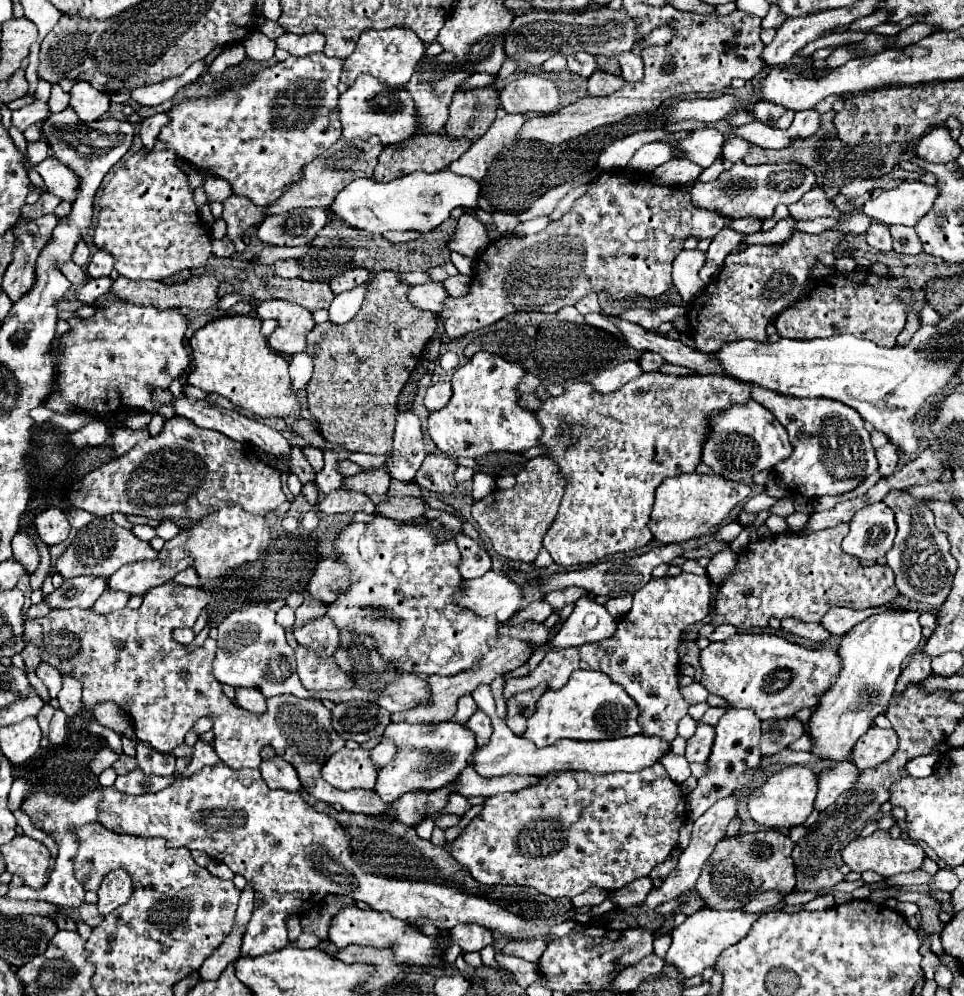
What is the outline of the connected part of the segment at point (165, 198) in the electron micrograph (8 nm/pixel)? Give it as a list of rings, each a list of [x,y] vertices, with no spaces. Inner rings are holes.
[[[155,140],[155,146],[145,150],[137,150],[129,156],[113,174],[109,184],[105,186],[101,200],[99,222],[95,226],[93,242],[99,248],[107,248],[113,252],[117,264],[115,270],[131,280],[163,280],[179,270],[205,268],[207,258],[211,254],[211,240],[197,216],[197,204],[193,200],[193,190],[189,186],[189,178],[183,170],[177,168],[177,152],[169,150],[163,140]]]

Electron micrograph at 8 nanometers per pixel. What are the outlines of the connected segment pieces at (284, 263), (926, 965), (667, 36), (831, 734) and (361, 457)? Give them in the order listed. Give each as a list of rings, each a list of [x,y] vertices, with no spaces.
[[[281,260],[273,264],[273,274],[281,278],[299,278],[301,274],[301,262],[299,260]]]
[[[931,950],[923,952],[921,968],[923,972],[925,972],[925,978],[927,978],[927,980],[933,980],[935,970],[939,968],[939,964],[941,964],[941,960],[939,960],[939,956],[937,956],[937,954],[934,954]]]
[[[661,28],[661,30],[653,30],[651,34],[649,34],[649,38],[645,40],[645,44],[643,46],[653,46],[653,44],[667,44],[669,40],[671,40],[671,36],[673,36],[673,32],[669,32],[669,28]]]
[[[885,610],[869,616],[843,636],[839,644],[843,668],[837,684],[825,692],[809,720],[809,734],[817,740],[815,754],[829,760],[847,760],[855,742],[869,730],[871,718],[883,712],[901,674],[903,660],[921,644],[919,615],[913,610]]]
[[[351,454],[349,460],[361,464],[365,470],[373,470],[373,468],[385,468],[387,466],[387,456],[373,456],[373,454]]]

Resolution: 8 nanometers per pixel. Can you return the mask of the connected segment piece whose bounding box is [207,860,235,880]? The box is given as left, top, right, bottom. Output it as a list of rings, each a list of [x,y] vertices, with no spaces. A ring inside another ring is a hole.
[[[211,860],[211,864],[207,866],[207,870],[209,872],[213,872],[213,874],[217,874],[217,876],[221,876],[223,880],[231,880],[235,874],[233,874],[233,870],[229,870],[227,868],[227,864],[223,864],[223,862],[217,862],[217,860]]]

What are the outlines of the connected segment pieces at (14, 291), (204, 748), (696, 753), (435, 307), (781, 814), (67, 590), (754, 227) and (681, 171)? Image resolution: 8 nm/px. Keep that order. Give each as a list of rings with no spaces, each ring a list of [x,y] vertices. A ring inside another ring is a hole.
[[[47,214],[37,220],[19,220],[13,228],[15,246],[13,246],[13,260],[3,278],[3,292],[15,302],[19,296],[29,292],[33,286],[33,272],[35,260],[41,248],[51,238],[51,232],[57,224],[55,214]]]
[[[197,740],[197,744],[195,744],[193,748],[195,748],[193,760],[191,760],[189,766],[185,768],[185,772],[181,772],[181,774],[175,776],[175,782],[185,780],[185,776],[191,776],[191,774],[199,772],[199,770],[205,768],[205,766],[215,766],[215,764],[219,764],[219,756],[217,756],[217,752],[213,750],[213,746],[209,746],[209,744],[201,742],[201,740]]]
[[[697,724],[697,732],[687,740],[687,752],[685,758],[689,762],[705,762],[711,754],[711,744],[715,738],[713,726]]]
[[[427,282],[421,286],[413,286],[409,290],[409,300],[413,300],[413,304],[437,314],[441,312],[447,298],[449,298],[449,292],[441,282]]]
[[[801,764],[785,766],[783,770],[775,772],[761,788],[755,788],[749,794],[749,814],[751,818],[767,828],[793,828],[803,824],[809,814],[813,812],[813,802],[817,796],[817,776]]]
[[[77,576],[65,580],[61,588],[55,588],[45,598],[45,604],[49,608],[91,608],[103,592],[105,578]]]
[[[737,220],[737,222],[731,222],[729,228],[743,232],[743,234],[753,234],[753,232],[761,230],[761,224],[763,224],[761,220]]]
[[[669,160],[661,166],[657,166],[651,172],[651,182],[661,186],[683,186],[687,182],[695,182],[699,174],[703,172],[701,166],[689,162],[689,160]]]

